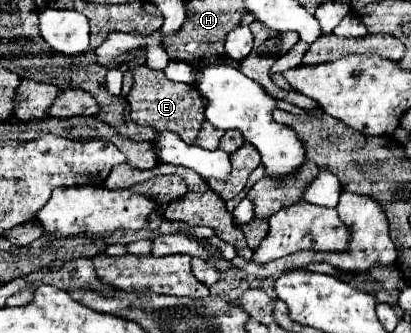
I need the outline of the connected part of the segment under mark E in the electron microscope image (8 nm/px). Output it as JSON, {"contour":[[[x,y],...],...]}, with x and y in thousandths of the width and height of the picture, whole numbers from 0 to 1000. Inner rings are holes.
{"contour":[[[336,195],[321,207],[326,255],[307,303],[316,315],[316,351],[336,375],[360,375],[380,393],[409,387],[423,393],[443,423],[472,429],[482,387],[496,363],[496,309],[482,273],[453,249],[423,249],[399,231],[399,213],[365,207],[360,195]]]}

